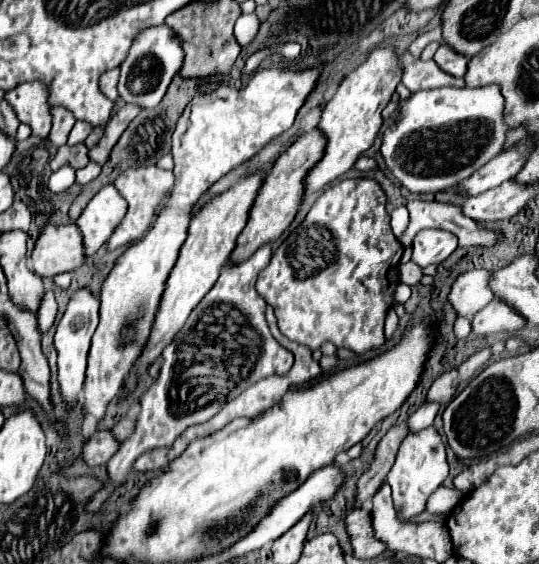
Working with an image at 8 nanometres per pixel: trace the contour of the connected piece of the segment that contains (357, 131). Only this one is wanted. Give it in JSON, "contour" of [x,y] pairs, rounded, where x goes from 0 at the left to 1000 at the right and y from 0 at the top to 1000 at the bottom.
{"contour":[[[698,85],[683,96],[679,110],[672,110],[657,128],[649,128],[635,142],[635,149],[627,152],[616,177],[605,181],[597,209],[590,216],[590,230],[597,230],[605,238],[605,262],[601,262],[601,277],[590,284],[586,298],[579,298],[564,316],[564,348],[594,337],[609,323],[616,323],[627,312],[635,312],[638,305],[646,305],[657,294],[657,287],[664,284],[664,277],[690,259],[690,252],[709,223],[705,199],[724,181],[724,174],[742,145],[742,131],[746,131],[746,124],[742,124],[738,99],[731,96],[731,89],[727,85]]]}

